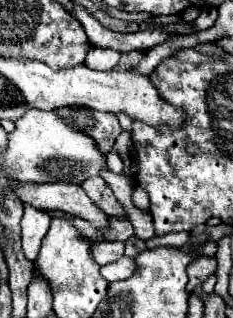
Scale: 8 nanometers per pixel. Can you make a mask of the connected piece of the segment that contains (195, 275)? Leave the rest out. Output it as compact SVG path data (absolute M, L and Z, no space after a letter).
M208 256L194 258L192 264L188 266L188 286L186 286L186 290L192 292L196 284L202 284L214 272L216 272L216 258L208 258Z

